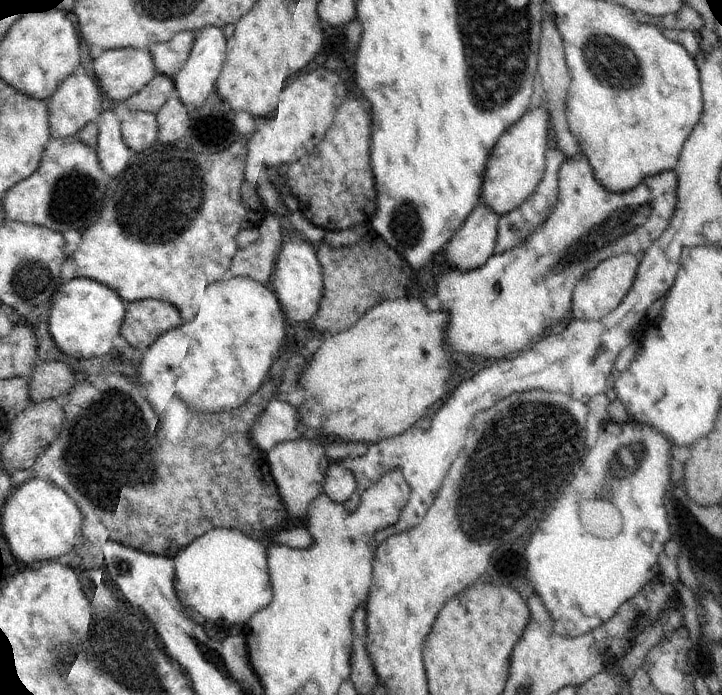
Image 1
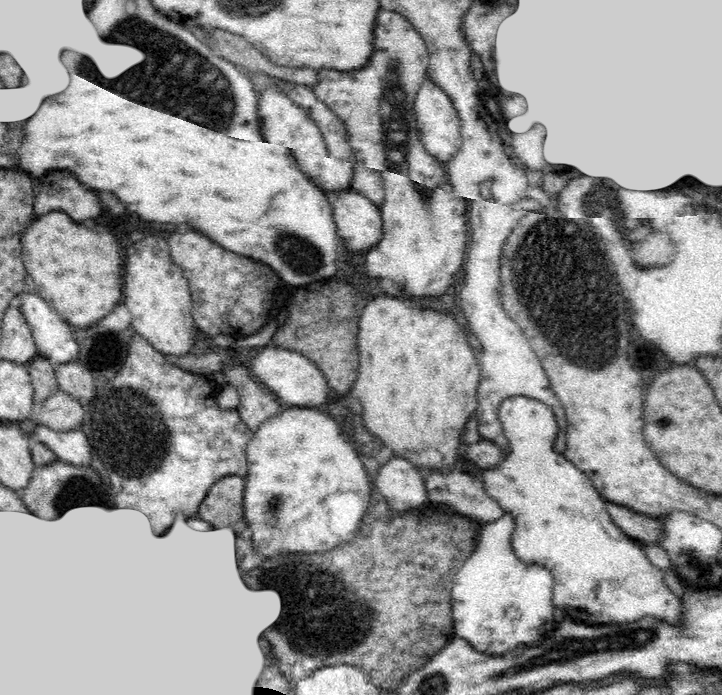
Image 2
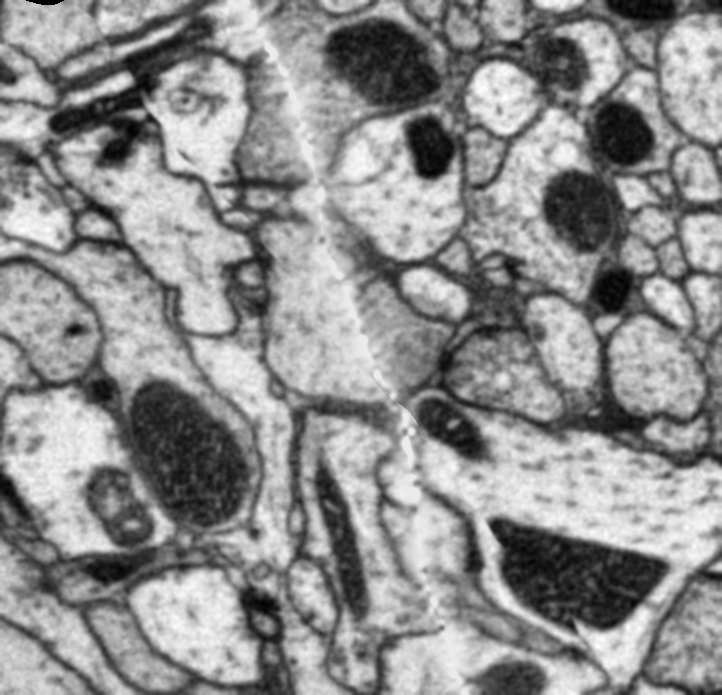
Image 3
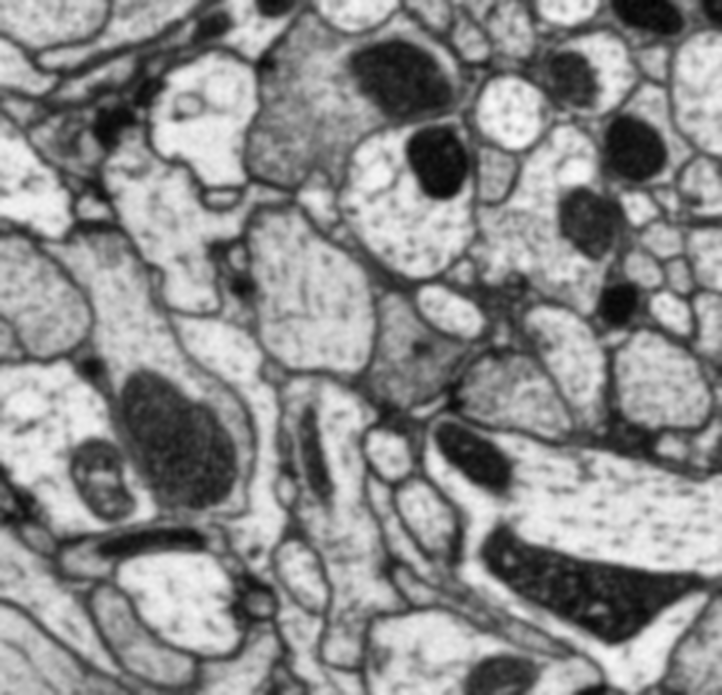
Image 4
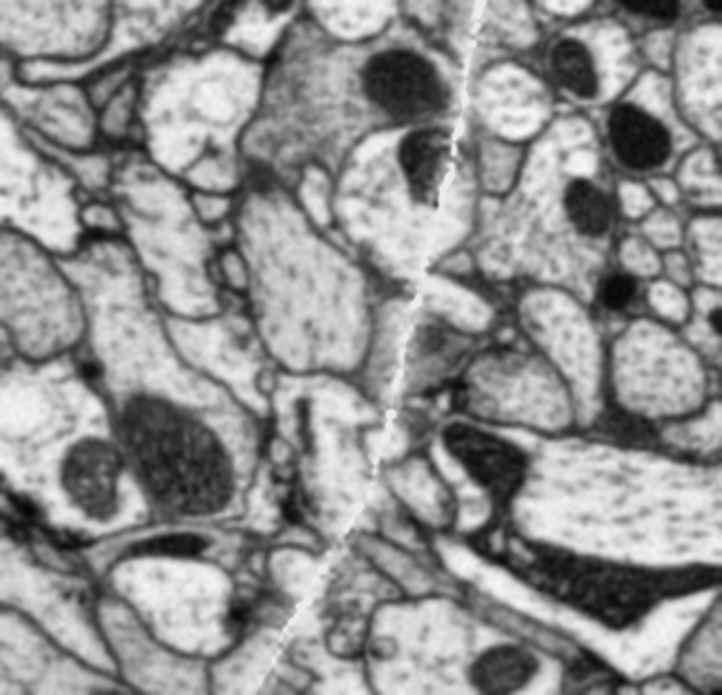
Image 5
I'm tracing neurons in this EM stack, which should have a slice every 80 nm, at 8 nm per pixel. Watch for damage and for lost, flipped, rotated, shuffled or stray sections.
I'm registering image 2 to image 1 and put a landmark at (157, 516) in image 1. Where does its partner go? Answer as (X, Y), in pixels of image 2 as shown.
(415, 624)

